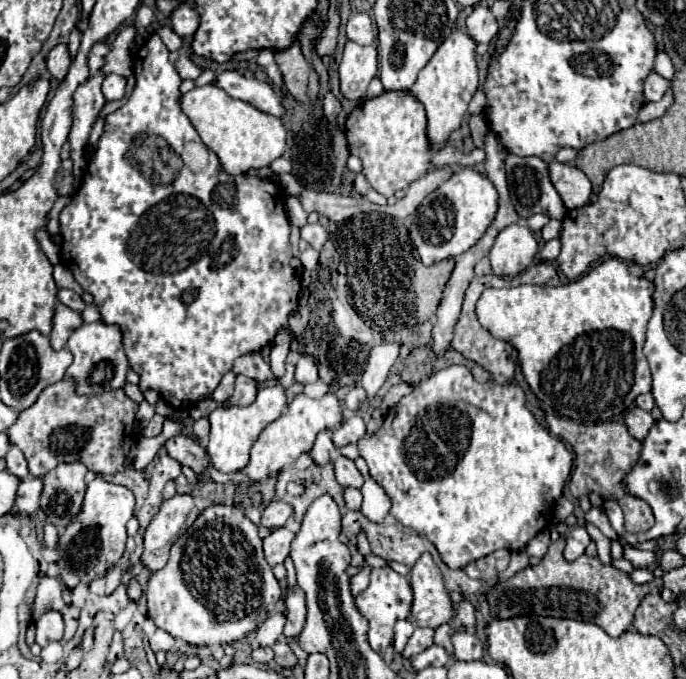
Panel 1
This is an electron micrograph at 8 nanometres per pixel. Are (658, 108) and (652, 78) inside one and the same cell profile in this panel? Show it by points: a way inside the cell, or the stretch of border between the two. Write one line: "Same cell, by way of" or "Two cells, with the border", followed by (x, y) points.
Two cells, with the border (644, 102), (660, 101), (661, 97), (663, 97), (663, 95), (665, 94), (665, 91), (667, 91), (667, 89), (670, 88)

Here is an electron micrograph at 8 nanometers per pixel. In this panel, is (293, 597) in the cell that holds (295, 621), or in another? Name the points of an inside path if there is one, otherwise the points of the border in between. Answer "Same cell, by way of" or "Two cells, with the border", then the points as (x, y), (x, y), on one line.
Same cell, by way of (294, 609)

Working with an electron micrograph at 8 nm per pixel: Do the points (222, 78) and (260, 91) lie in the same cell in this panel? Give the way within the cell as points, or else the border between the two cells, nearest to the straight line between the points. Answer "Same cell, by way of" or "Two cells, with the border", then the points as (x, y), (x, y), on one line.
Same cell, by way of (246, 85)

